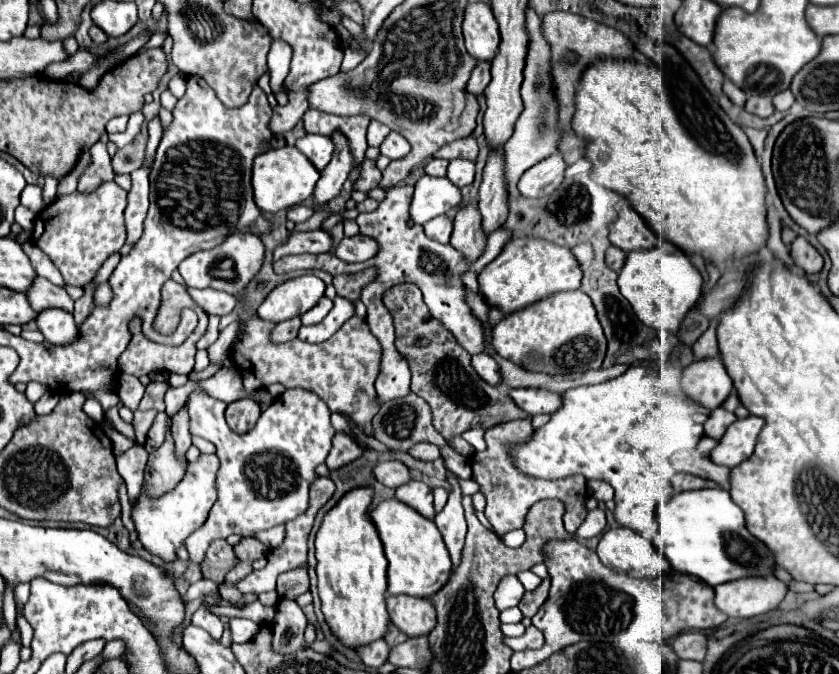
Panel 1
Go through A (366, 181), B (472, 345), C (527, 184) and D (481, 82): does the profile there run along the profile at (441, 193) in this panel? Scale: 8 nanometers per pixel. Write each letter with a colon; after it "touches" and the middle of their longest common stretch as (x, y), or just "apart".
A: apart
B: touches (409, 203)
C: apart
D: apart

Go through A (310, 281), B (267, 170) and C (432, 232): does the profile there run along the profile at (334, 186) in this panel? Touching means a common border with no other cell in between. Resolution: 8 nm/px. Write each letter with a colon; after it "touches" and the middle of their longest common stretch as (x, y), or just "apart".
A: apart
B: touches (316, 183)
C: apart

